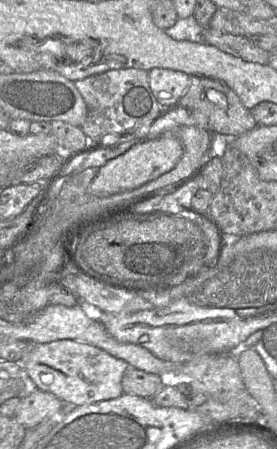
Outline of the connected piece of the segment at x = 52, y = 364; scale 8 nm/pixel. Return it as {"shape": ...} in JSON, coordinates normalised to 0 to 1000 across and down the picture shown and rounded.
{"shape":[[[253,755],[119,766],[72,811],[134,866],[195,878],[242,900],[249,915],[274,904],[430,884],[444,878],[437,857],[444,833],[473,817],[455,804],[361,775]]]}

